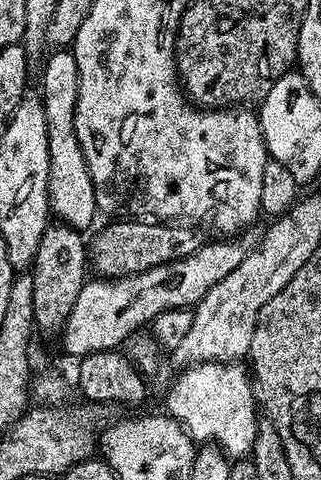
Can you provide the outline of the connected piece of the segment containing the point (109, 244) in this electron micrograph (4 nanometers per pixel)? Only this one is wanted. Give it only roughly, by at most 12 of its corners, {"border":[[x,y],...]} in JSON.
{"border":[[110,223],[88,243],[99,276],[190,255],[193,226]]}

